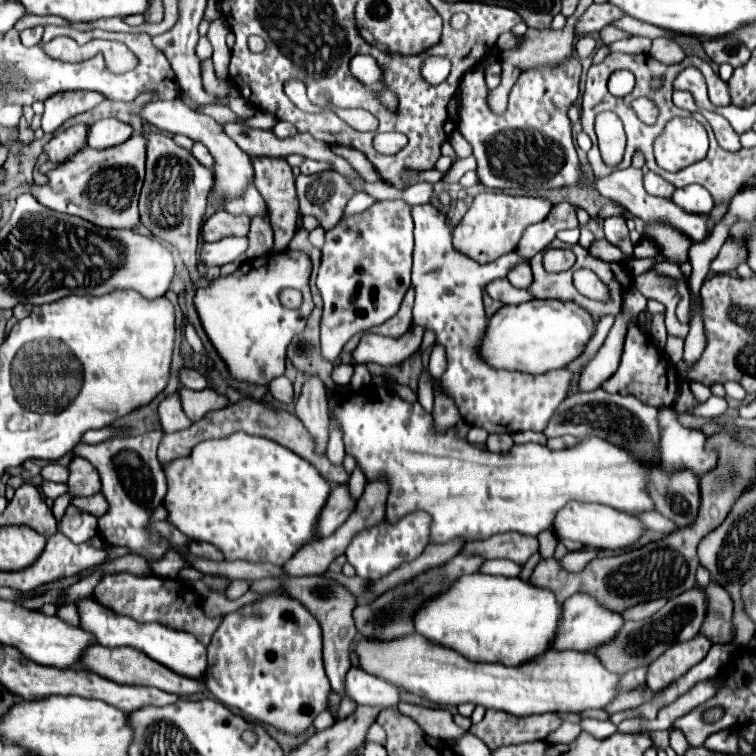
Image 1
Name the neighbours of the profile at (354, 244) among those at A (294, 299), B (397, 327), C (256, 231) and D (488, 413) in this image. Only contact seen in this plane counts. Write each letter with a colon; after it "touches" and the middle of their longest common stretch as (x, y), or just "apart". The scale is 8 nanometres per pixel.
A: apart
B: touches (395, 313)
C: apart
D: touches (413, 245)

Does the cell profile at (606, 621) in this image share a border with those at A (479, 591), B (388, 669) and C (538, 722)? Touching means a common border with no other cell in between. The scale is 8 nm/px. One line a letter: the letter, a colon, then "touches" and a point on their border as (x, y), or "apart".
A: touches (559, 626)
B: touches (574, 649)
C: apart

